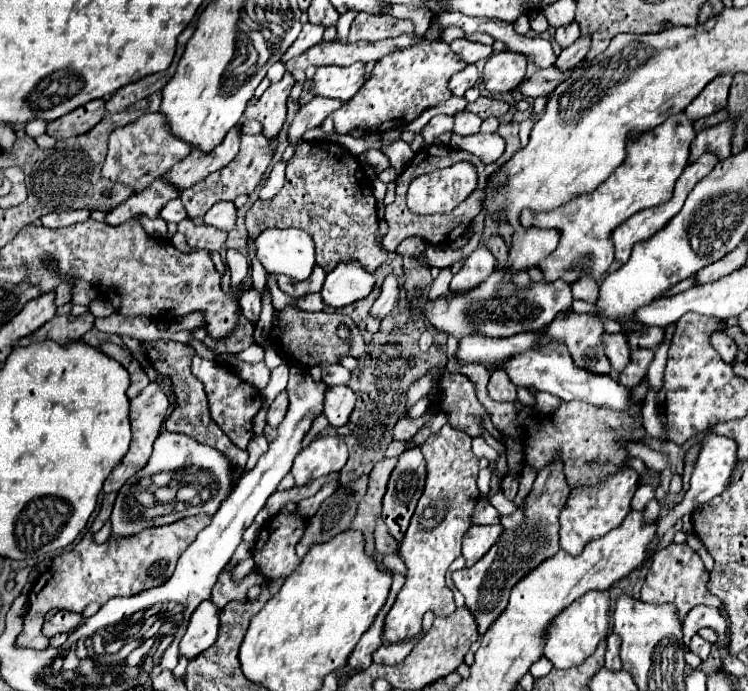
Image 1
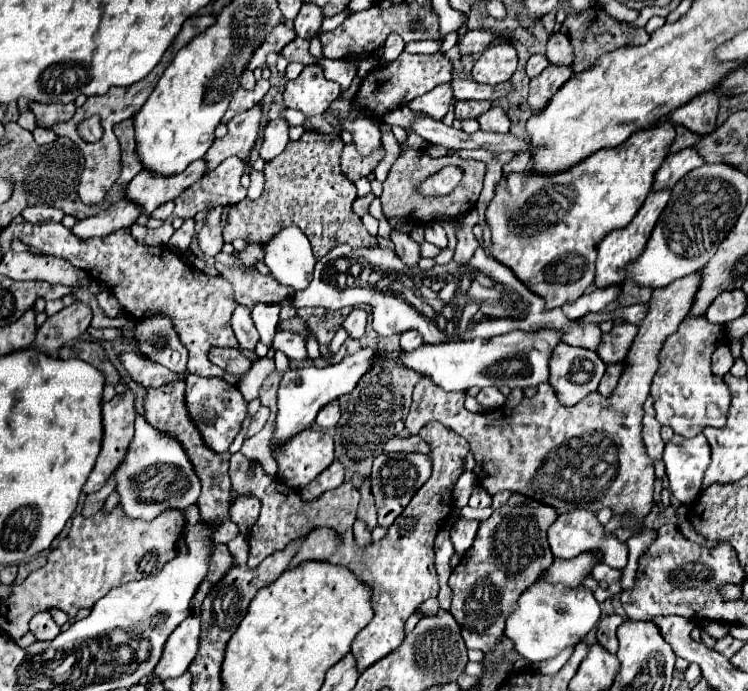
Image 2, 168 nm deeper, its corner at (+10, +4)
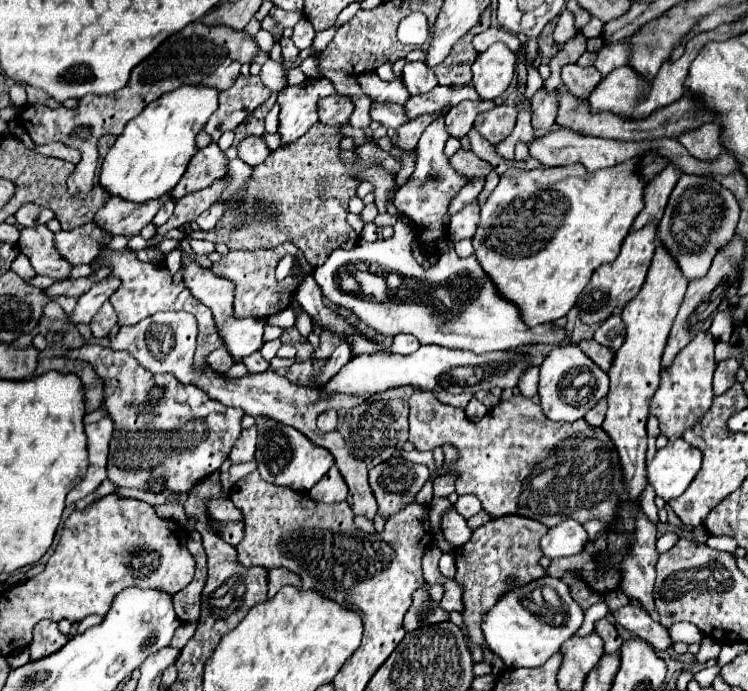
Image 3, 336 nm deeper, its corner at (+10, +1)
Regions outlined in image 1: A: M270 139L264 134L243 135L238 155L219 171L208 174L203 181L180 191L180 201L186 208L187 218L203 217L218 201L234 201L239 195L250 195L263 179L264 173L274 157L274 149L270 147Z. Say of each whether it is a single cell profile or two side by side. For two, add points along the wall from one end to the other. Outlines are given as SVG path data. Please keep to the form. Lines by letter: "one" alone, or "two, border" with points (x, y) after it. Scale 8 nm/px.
A: one

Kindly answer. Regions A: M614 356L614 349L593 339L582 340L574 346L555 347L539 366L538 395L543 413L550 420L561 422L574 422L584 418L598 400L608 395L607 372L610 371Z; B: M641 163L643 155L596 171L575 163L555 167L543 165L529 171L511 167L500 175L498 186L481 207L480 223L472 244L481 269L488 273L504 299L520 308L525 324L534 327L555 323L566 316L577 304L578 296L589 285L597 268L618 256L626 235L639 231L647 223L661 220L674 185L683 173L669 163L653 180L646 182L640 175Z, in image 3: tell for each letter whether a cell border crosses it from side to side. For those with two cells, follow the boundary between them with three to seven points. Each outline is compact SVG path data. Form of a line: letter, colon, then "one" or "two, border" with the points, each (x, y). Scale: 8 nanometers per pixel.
A: two, border (575, 345), (591, 359), (606, 372)
B: two, border (647, 182), (643, 190), (644, 204), (633, 219), (630, 227), (631, 230)

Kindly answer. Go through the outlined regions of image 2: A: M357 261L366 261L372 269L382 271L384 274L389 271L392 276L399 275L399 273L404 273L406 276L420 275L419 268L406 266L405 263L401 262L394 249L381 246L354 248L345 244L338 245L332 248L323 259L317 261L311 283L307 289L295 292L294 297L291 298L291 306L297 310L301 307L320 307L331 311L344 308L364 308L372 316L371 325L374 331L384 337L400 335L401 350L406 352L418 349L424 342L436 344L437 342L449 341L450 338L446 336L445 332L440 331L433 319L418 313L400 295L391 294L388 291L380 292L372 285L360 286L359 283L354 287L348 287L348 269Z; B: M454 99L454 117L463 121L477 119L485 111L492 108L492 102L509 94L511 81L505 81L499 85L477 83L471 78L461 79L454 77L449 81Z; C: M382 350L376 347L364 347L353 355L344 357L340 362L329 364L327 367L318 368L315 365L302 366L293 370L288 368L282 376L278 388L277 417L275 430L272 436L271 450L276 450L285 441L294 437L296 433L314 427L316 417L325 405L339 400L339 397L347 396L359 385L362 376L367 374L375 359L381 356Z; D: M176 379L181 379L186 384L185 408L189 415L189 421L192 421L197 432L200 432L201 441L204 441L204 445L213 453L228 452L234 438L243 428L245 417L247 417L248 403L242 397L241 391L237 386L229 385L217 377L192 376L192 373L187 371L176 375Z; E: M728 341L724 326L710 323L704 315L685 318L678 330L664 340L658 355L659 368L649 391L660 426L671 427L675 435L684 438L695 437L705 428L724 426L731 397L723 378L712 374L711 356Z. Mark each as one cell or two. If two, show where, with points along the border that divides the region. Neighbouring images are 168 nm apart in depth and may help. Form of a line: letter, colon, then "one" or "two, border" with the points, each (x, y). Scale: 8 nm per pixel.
A: two, border (399, 334), (406, 330), (414, 329), (425, 341)
B: two, border (457, 100), (488, 99), (492, 101)
C: one
D: one
E: one

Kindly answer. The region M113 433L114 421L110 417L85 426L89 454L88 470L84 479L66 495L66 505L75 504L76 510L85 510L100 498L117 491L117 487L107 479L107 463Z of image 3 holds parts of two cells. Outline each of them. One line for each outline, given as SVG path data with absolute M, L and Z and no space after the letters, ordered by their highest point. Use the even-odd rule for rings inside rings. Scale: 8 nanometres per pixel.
M104 417L95 424L85 426L89 454L88 470L84 479L66 495L66 505L75 504L91 492L95 492L96 488L107 479L107 463L113 433L114 421L110 417Z
M106 479L96 488L95 492L91 492L91 494L75 503L76 510L85 510L90 504L96 503L100 498L104 498L104 496L108 496L108 494L112 494L115 491L117 491L117 487L109 479Z

